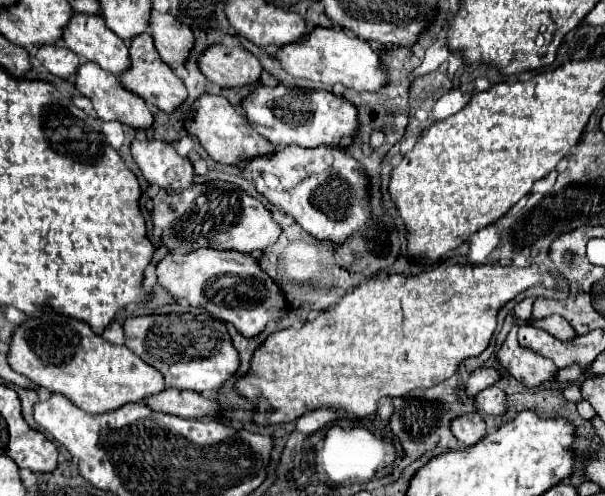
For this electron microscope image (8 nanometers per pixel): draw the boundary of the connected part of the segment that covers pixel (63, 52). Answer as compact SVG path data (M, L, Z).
M43 45L43 49L39 49L37 53L37 59L59 79L71 79L79 65L81 65L81 59L71 53L67 47L61 47L61 45Z

